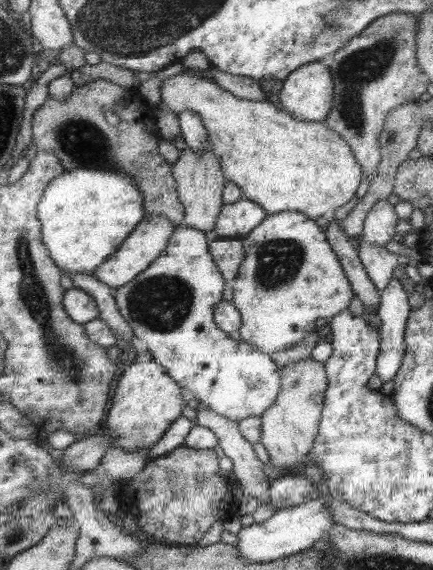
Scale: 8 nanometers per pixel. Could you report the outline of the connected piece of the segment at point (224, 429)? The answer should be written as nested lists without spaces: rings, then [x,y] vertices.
[[[202,403],[201,406],[197,406],[196,411],[196,425],[205,427],[209,429],[209,431],[215,433],[215,437],[217,437],[217,441],[219,441],[219,446],[217,448],[221,455],[229,457],[231,461],[233,461],[233,474],[242,487],[245,496],[255,496],[255,498],[259,500],[259,505],[270,503],[270,486],[269,483],[267,483],[267,476],[262,472],[262,462],[255,454],[253,445],[243,438],[243,434],[239,431],[238,423],[216,414]]]

